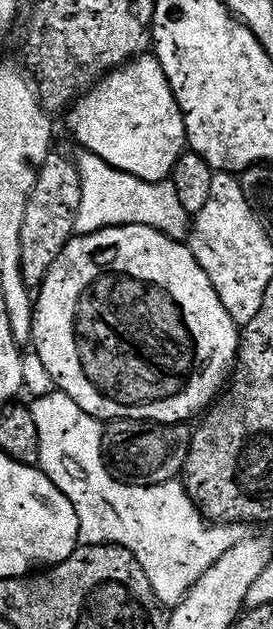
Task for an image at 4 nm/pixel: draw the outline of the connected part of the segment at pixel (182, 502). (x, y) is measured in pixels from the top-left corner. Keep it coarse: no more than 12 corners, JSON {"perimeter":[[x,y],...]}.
{"perimeter":[[59,390],[31,410],[39,464],[85,545],[143,565],[166,608],[235,549],[181,481],[114,479],[102,420]]}

